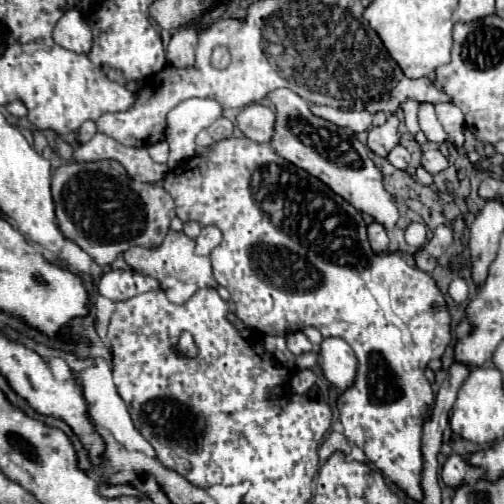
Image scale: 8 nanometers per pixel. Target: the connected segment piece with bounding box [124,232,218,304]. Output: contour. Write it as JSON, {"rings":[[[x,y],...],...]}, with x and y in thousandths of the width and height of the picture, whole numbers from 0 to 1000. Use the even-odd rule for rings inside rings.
{"rings":[[[333,460],[329,476],[310,492],[266,488],[254,500],[246,500],[246,516],[270,540],[310,552],[317,560],[317,571],[329,579],[333,595],[345,603],[369,599],[397,571],[429,571],[433,567],[433,560],[421,548],[417,512],[385,504],[385,476],[373,472],[365,460]]]}

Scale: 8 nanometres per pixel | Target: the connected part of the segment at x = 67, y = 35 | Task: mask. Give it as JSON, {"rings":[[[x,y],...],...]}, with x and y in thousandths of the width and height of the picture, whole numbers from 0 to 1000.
{"rings":[[[139,16],[127,24],[127,32],[107,52],[107,83],[131,99],[167,107],[183,95],[183,60],[155,20]]]}

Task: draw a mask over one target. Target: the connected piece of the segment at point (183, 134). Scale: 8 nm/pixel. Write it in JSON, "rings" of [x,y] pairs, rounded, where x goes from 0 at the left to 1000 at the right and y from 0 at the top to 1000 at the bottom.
{"rings":[[[377,194],[353,206],[333,226],[329,282],[337,286],[333,329],[349,333],[357,321],[389,306],[385,274],[397,258],[417,250],[429,234],[440,230],[440,210],[413,194]]]}

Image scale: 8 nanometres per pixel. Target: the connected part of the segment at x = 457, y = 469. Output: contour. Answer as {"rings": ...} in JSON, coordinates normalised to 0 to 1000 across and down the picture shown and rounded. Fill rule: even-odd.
{"rings":[[[897,901],[889,905],[881,929],[877,929],[877,952],[889,960],[889,964],[913,964],[925,948],[925,917],[917,913],[917,905],[909,901]]]}

